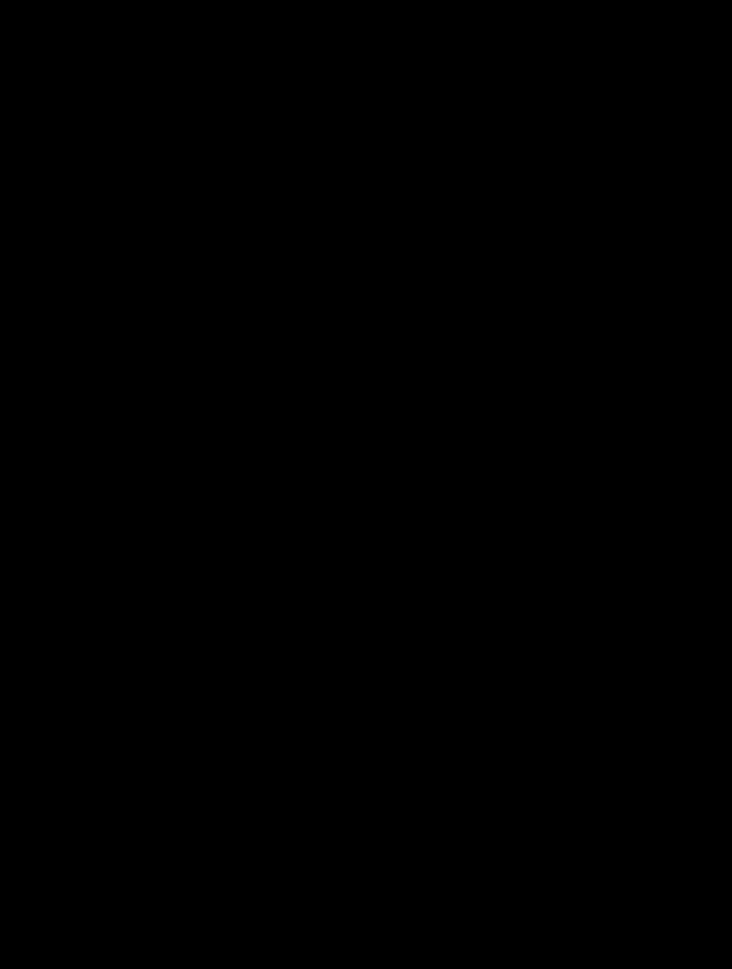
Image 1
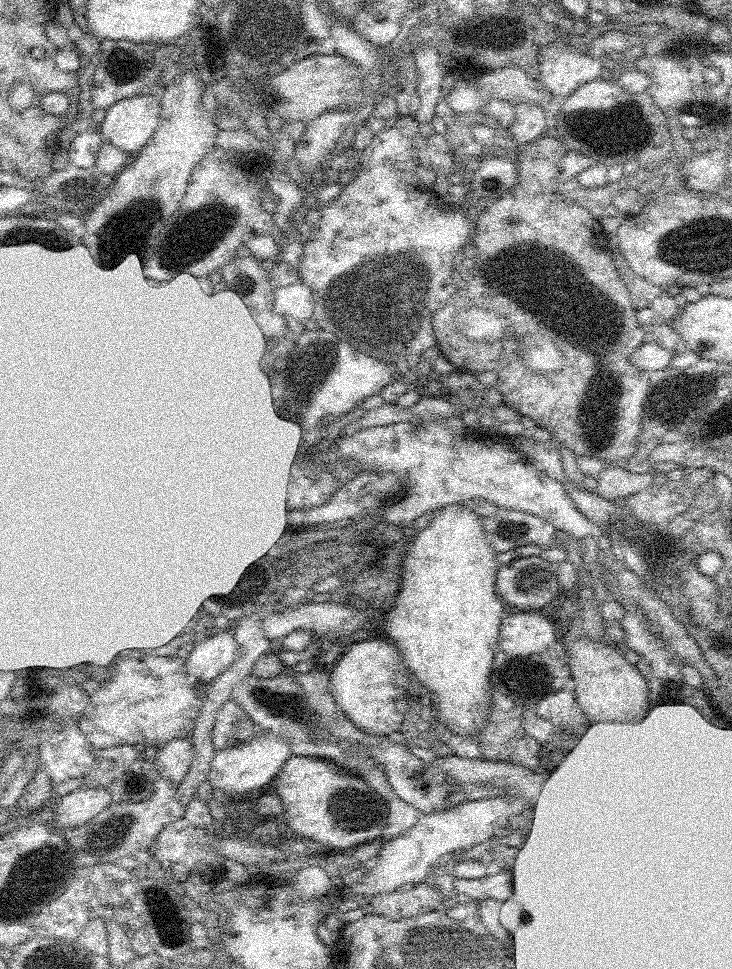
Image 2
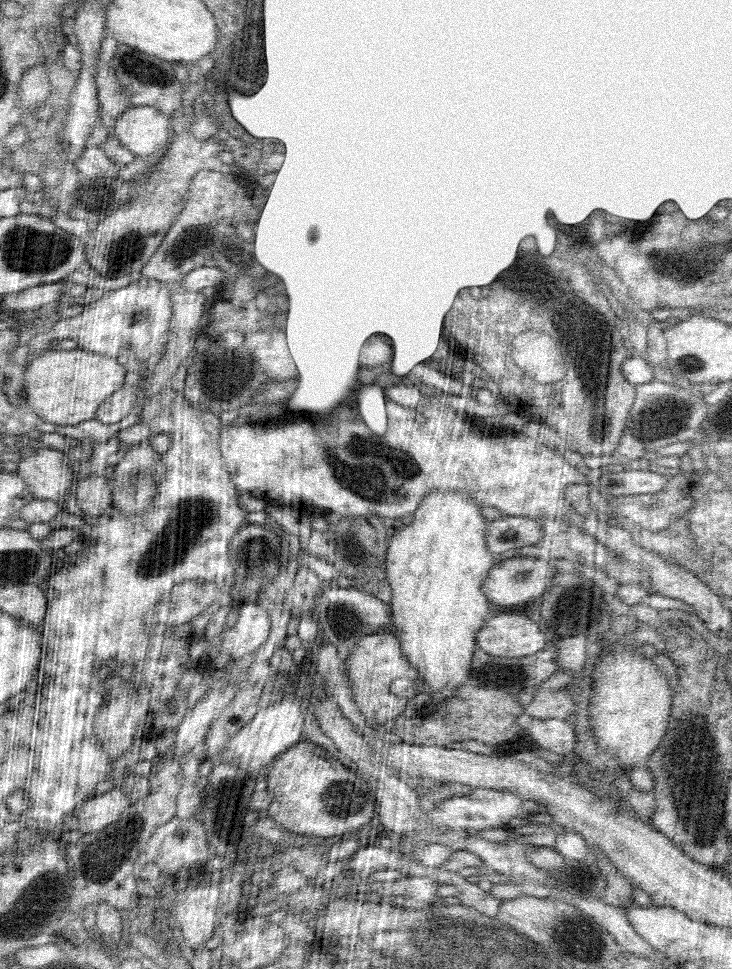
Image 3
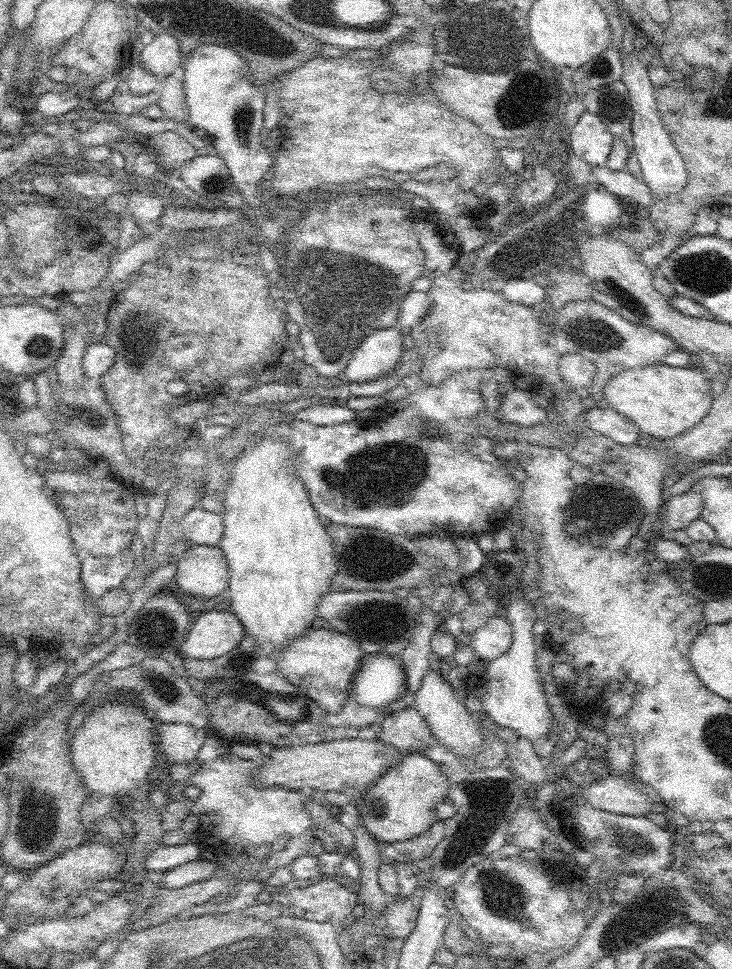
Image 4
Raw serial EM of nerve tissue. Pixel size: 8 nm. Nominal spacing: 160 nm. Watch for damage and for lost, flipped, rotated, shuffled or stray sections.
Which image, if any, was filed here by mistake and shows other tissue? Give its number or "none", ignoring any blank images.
none

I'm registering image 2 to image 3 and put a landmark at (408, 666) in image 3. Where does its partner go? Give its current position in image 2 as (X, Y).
(420, 669)

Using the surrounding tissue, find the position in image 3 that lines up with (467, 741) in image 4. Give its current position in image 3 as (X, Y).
(261, 733)

